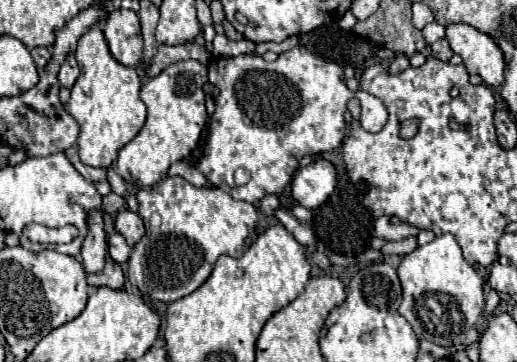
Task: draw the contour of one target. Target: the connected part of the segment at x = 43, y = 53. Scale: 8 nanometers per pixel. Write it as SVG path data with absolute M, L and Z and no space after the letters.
M34 48L30 54L32 54L32 58L34 58L34 62L36 62L38 70L42 70L42 68L46 66L46 62L50 60L50 56L52 56L48 48Z

